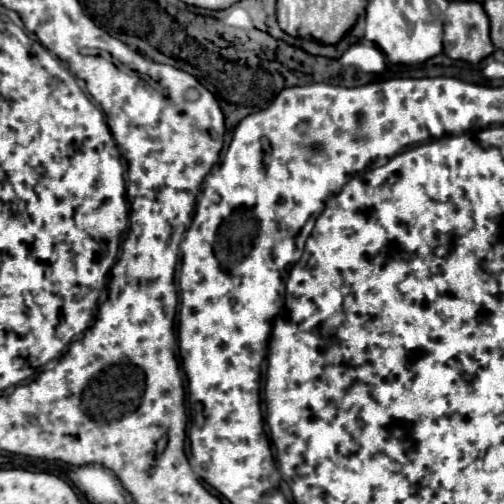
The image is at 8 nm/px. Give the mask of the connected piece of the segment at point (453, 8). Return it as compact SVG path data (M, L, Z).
M450 2L444 20L444 52L470 64L478 64L494 52L488 16L480 2Z

